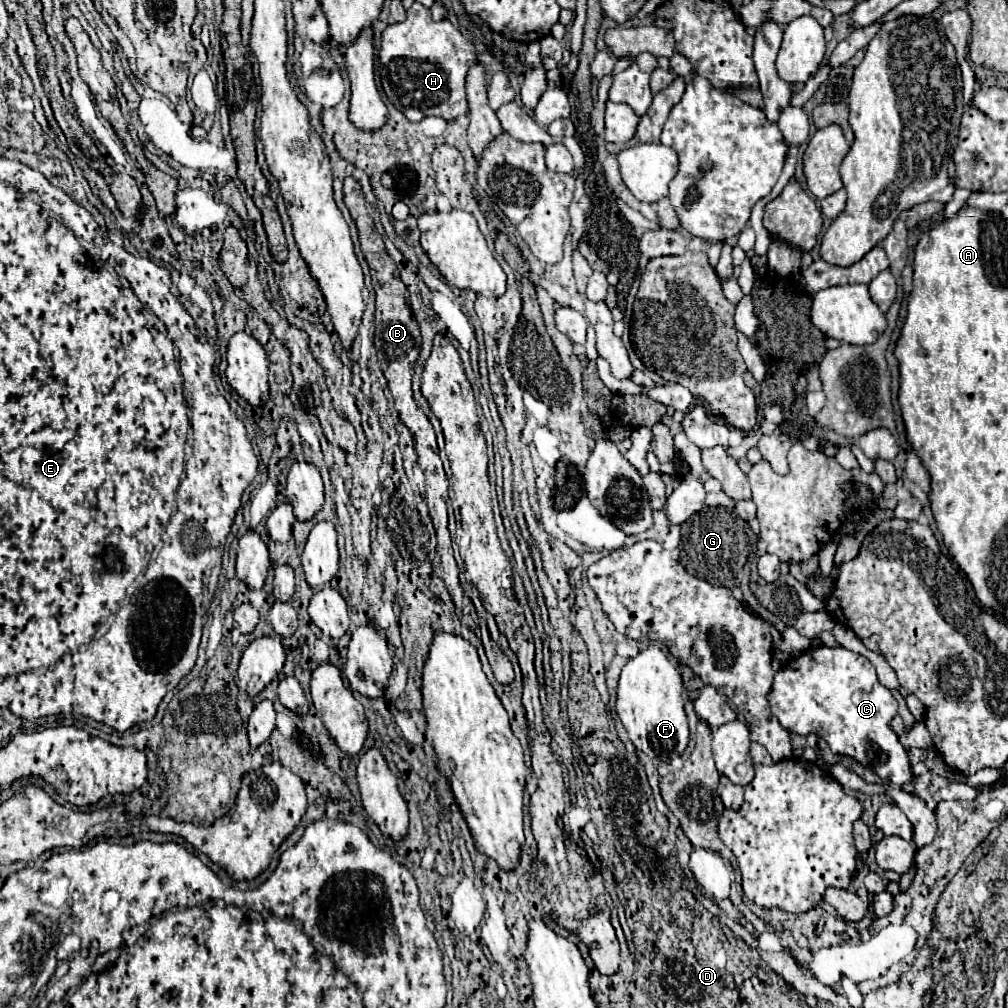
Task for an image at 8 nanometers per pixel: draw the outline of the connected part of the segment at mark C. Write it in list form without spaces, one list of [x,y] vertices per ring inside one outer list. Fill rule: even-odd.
[[[842,646],[804,650],[774,676],[770,710],[786,730],[802,736],[816,732],[828,742],[832,752],[846,754],[870,770],[874,768],[882,780],[898,788],[914,782],[908,752],[888,726],[898,714],[898,702],[878,682],[868,658]]]

